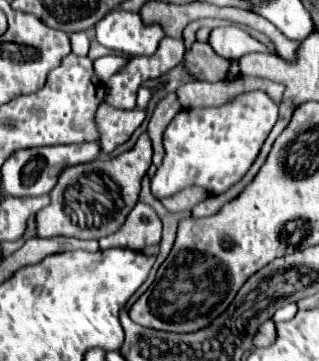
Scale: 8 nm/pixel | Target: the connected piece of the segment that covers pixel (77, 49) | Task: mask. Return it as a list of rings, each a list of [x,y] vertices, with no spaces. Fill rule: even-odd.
[[[71,33],[69,35],[71,37],[71,47],[73,47],[73,53],[75,55],[87,55],[87,51],[89,51],[89,37],[87,37],[87,33]]]

